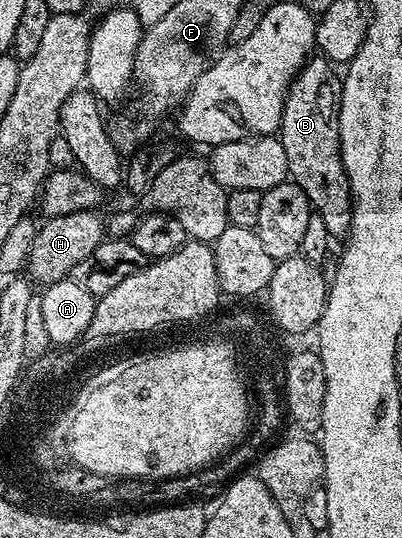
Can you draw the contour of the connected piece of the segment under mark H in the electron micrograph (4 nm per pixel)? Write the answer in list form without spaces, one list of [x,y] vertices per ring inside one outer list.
[[[79,211],[66,213],[62,217],[45,218],[37,226],[34,243],[30,247],[26,275],[33,284],[47,285],[69,278],[78,265],[78,261],[86,261],[94,249],[106,238],[106,223],[99,219],[96,211]]]

